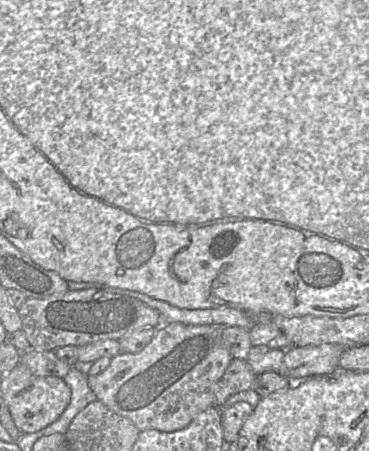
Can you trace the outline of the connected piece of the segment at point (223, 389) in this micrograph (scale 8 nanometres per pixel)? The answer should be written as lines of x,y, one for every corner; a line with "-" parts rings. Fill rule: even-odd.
233,358
216,384
215,407
222,409
230,396
253,390
257,376
247,361

